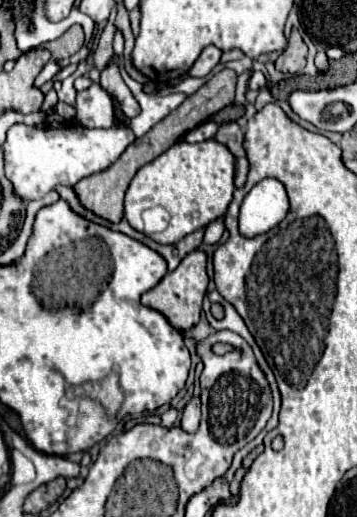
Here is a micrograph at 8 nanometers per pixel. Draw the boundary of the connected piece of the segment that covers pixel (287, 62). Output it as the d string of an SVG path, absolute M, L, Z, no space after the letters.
M293 27L291 37L289 37L289 45L283 51L283 55L277 57L275 65L283 73L297 73L305 67L305 57L307 57L307 45L303 43L299 31Z

